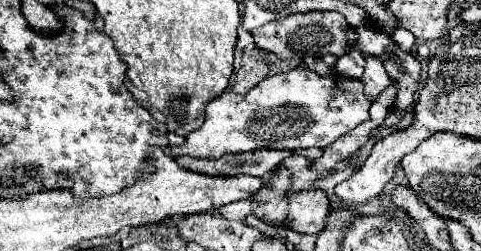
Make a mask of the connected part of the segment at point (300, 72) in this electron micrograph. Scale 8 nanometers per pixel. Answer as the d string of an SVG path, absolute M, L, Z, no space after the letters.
M305 62L291 72L267 76L247 94L235 94L225 90L219 98L211 100L205 108L205 122L201 128L193 130L181 146L167 146L171 156L195 156L195 158L221 158L223 154L249 152L259 146L279 148L279 150L297 150L297 148L325 148L335 138L351 132L355 126L369 118L371 102L363 94L363 84L353 78L339 76L339 82L333 76L319 76L311 72Z

